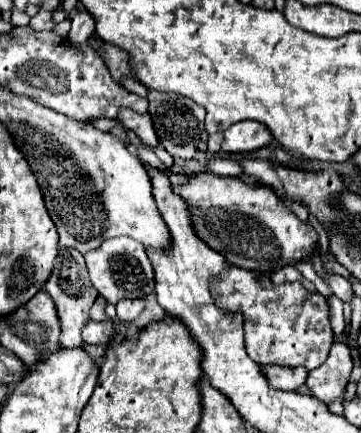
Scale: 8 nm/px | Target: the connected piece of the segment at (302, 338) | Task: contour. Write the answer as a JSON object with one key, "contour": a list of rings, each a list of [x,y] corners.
{"contour":[[[233,269],[225,271],[211,283],[217,307],[239,311],[245,317],[245,347],[259,365],[305,367],[307,371],[322,365],[333,344],[333,329],[329,325],[329,305],[323,295],[309,293],[301,283],[273,285],[269,275],[257,271]]]}

